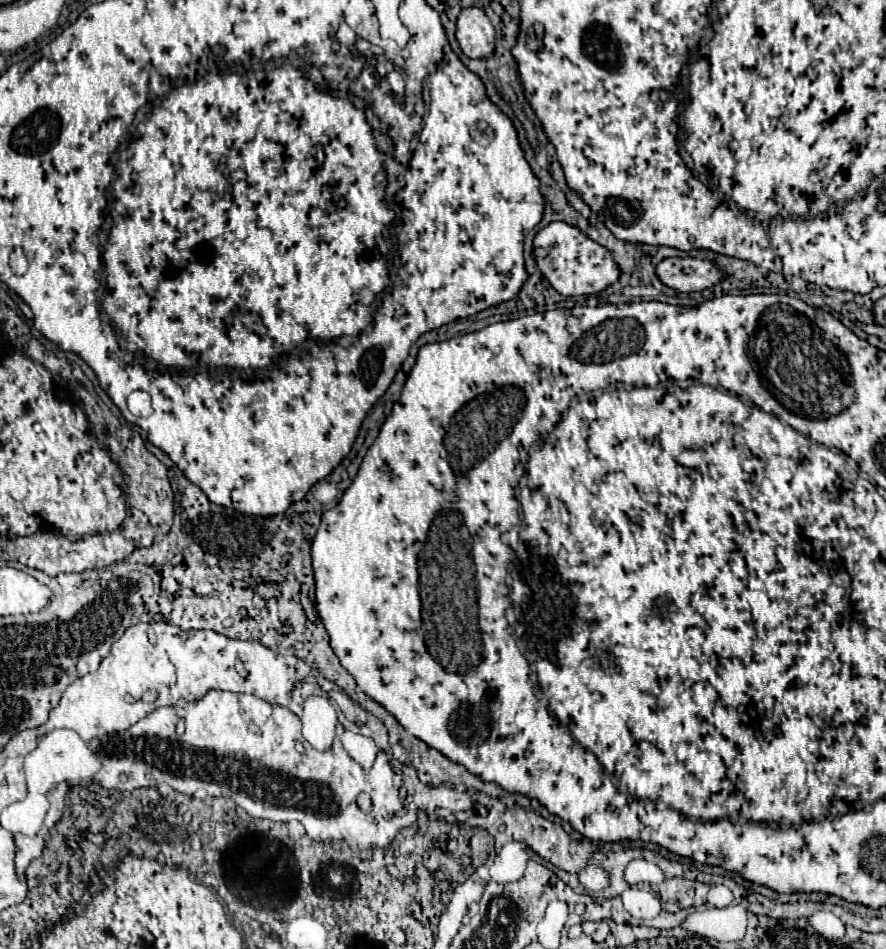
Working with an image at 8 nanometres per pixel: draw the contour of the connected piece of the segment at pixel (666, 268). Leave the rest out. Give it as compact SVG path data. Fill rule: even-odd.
M667 258L655 268L657 278L677 292L701 292L723 278L723 272L699 258Z

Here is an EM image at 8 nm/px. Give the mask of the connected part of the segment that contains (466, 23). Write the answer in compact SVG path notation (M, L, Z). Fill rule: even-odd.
M463 8L457 18L455 38L469 58L487 58L495 48L495 30L481 8Z

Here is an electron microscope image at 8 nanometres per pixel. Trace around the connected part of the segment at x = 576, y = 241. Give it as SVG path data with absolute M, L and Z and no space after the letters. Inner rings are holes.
M551 222L537 232L533 238L533 258L547 282L563 296L597 294L619 278L611 252L565 222Z

